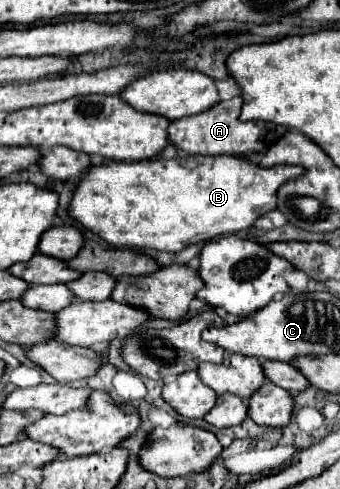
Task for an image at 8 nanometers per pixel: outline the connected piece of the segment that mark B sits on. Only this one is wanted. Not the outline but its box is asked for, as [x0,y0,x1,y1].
[69,155,303,252]

